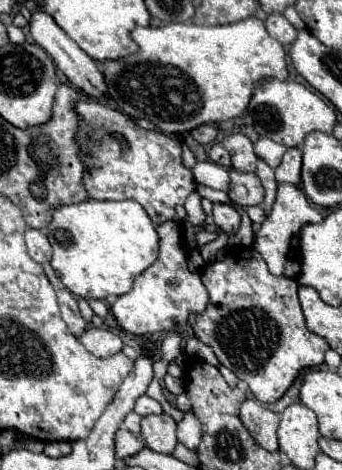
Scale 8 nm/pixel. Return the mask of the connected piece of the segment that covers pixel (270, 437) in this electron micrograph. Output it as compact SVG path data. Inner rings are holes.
M248 398L240 406L240 418L246 430L252 434L252 438L270 452L278 452L278 438L276 430L280 424L280 416L266 406L262 406L258 400Z

